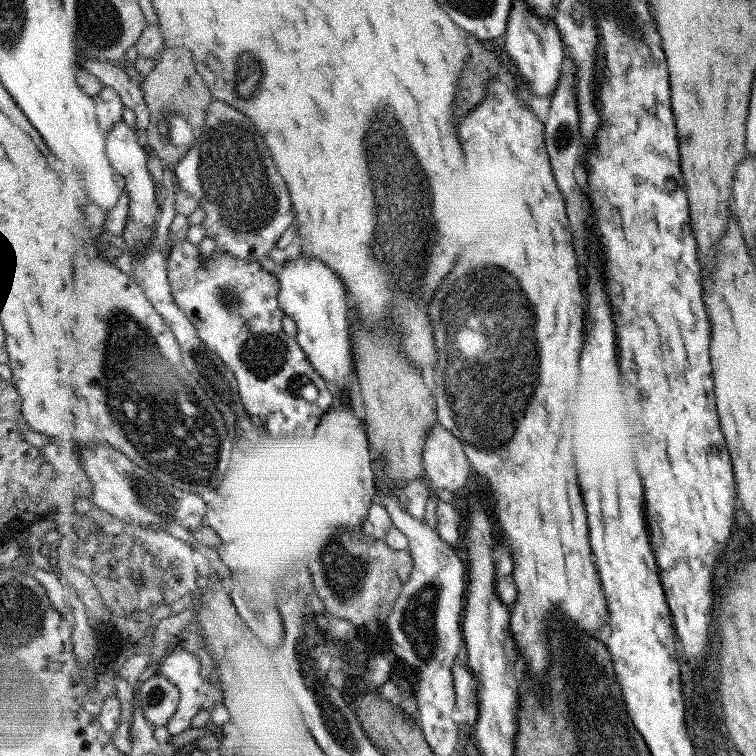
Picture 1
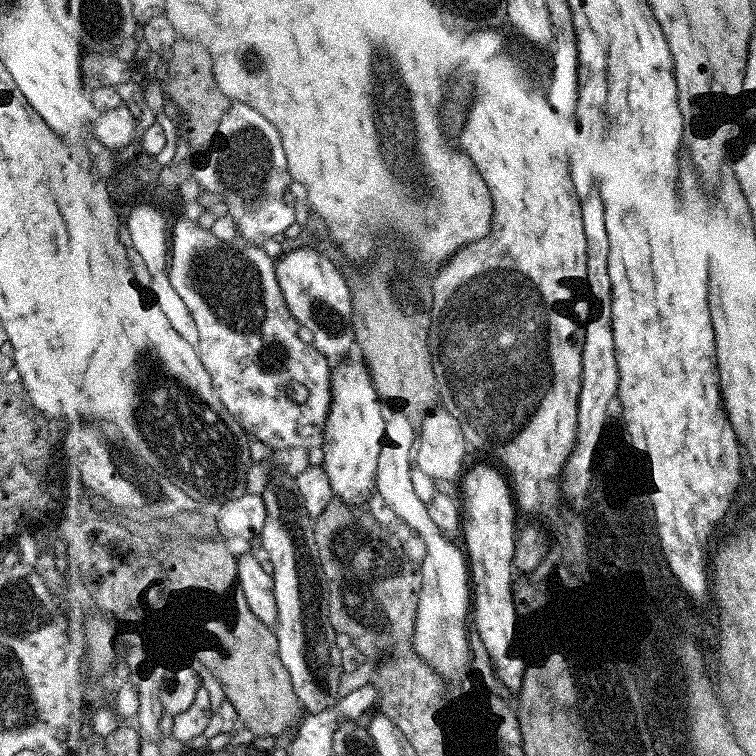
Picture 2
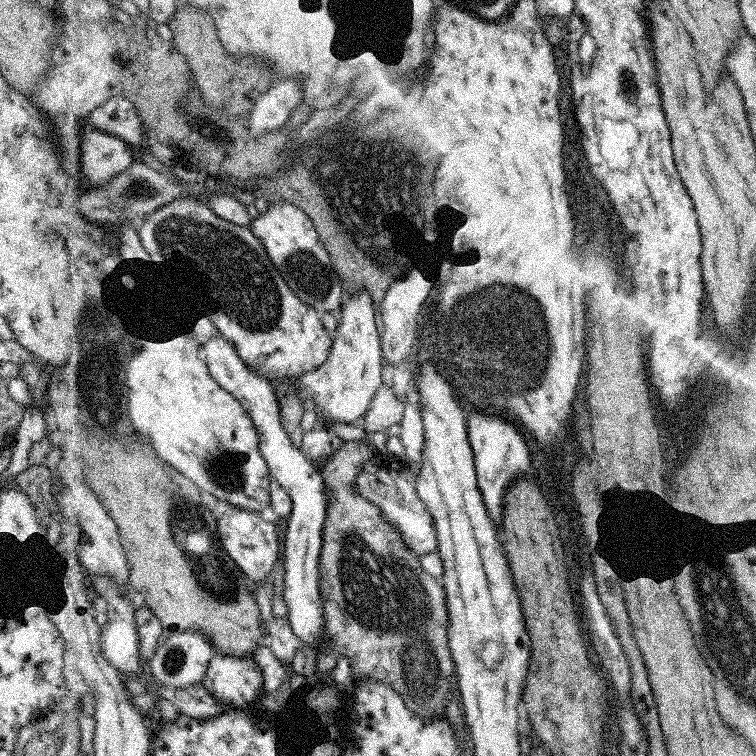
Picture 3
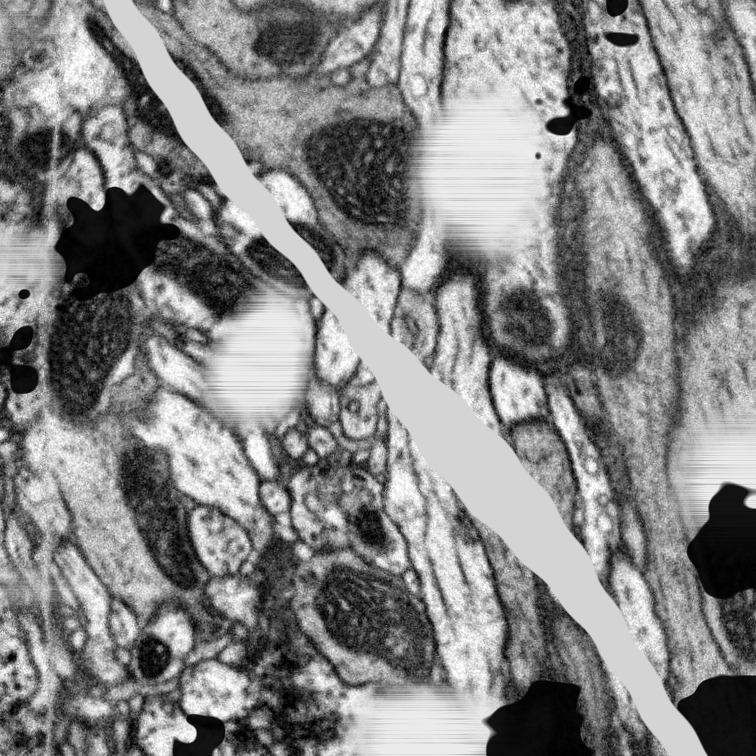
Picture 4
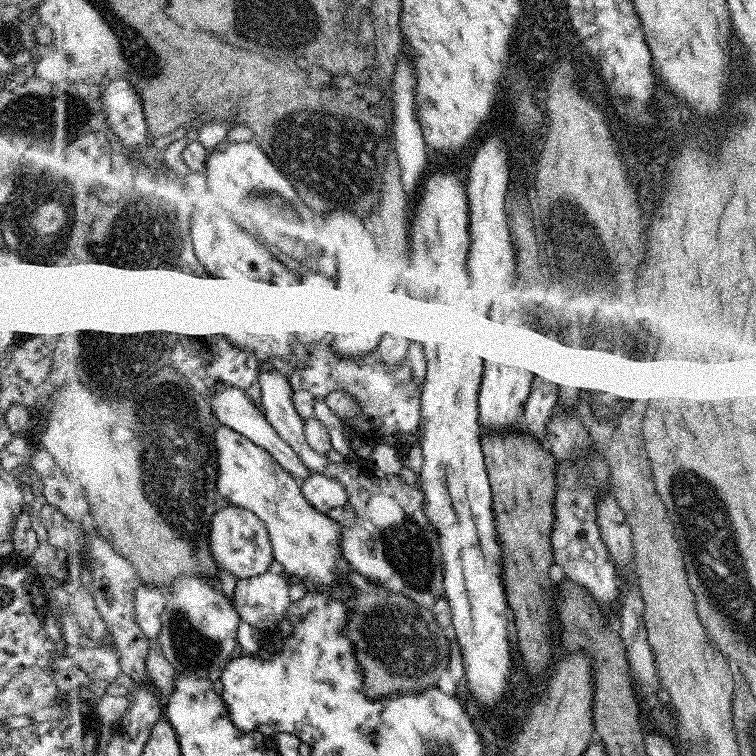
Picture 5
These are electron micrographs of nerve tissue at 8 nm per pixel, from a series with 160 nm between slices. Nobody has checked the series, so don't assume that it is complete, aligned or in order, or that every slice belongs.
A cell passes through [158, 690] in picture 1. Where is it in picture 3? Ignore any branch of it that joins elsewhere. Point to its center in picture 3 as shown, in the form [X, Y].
[183, 662]

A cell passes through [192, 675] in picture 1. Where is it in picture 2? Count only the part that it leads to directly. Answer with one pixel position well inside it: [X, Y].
[193, 723]

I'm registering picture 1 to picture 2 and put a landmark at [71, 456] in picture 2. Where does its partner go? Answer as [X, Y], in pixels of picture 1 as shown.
[64, 451]

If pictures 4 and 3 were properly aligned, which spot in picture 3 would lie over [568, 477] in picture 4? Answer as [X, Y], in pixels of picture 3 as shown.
[547, 501]

